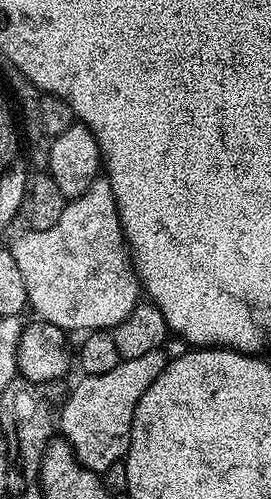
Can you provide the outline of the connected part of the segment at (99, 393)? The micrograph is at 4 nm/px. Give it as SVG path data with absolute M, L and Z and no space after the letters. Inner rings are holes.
M155 349L138 359L120 361L110 371L102 371L102 375L84 375L72 389L72 394L64 401L58 411L58 429L63 440L70 443L74 455L87 469L103 475L110 463L118 463L128 456L134 407L138 407L138 399L162 375L168 366L170 357L167 352Z

